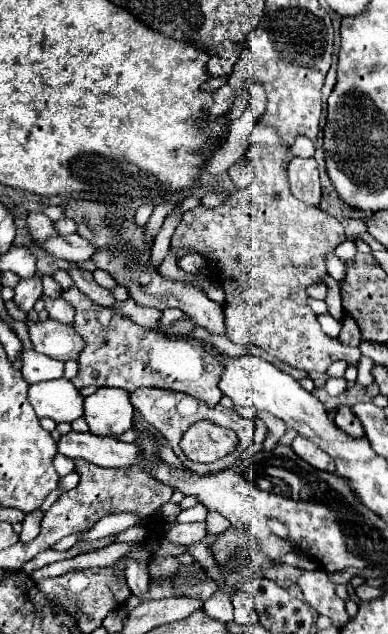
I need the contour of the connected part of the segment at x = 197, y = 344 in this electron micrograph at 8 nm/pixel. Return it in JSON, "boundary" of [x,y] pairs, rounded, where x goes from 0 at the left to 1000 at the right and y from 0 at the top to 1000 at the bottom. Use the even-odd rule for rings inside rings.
{"boundary":[[[191,450],[180,456],[170,456],[170,459],[160,459],[160,468],[180,481],[191,481],[191,487],[196,487],[191,519],[222,538],[222,550],[211,554],[211,563],[201,569],[201,576],[206,576],[201,591],[186,598],[196,614],[247,607],[247,610],[304,610],[304,614],[320,614],[320,617],[340,620],[340,617],[351,617],[361,610],[402,610],[402,614],[438,614],[438,617],[464,617],[464,620],[510,626],[536,642],[552,642],[567,632],[572,617],[562,614],[562,601],[572,595],[577,579],[557,566],[552,557],[531,554],[531,544],[521,538],[510,538],[510,535],[500,535],[490,528],[428,528],[418,522],[371,519],[371,516],[351,513],[345,506],[335,506],[330,500],[320,500],[309,491],[242,478],[232,468],[206,462]]]}

